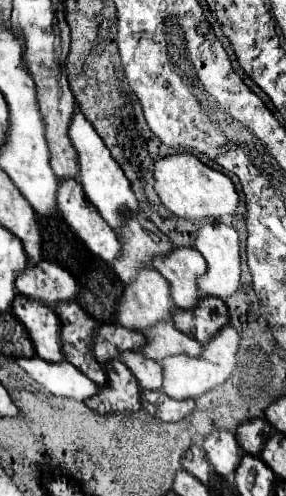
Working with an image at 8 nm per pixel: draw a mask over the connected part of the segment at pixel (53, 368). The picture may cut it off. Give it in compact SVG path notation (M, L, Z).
M31 356L17 358L17 364L55 396L67 396L83 402L85 398L97 394L97 386L67 360L45 362L39 356Z

